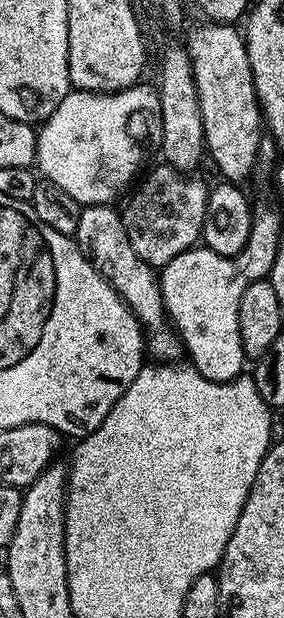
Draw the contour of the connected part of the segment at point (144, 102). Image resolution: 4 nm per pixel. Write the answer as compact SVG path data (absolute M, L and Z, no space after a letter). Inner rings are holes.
M136 85L124 91L106 93L78 89L68 91L61 105L57 105L54 113L42 120L38 128L35 154L38 174L44 179L53 181L53 185L58 185L60 189L65 189L65 193L69 193L69 197L73 197L73 201L77 201L83 207L102 203L114 204L116 202L114 199L136 182L137 176L144 170L143 162L146 161L147 155L159 151L161 141L159 92L154 86L143 86Z

